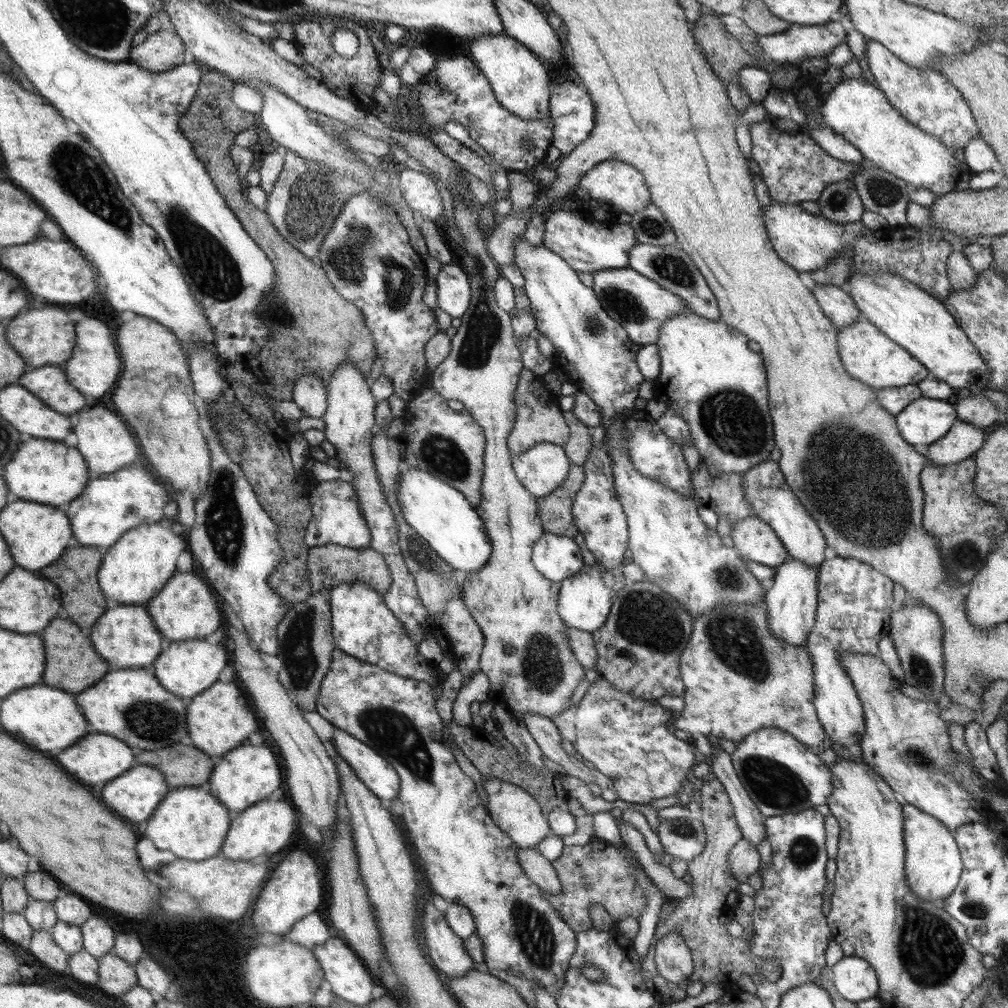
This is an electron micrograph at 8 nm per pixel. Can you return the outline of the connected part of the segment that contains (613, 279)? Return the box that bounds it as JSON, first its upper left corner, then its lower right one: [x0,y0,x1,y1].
[592,266,687,346]

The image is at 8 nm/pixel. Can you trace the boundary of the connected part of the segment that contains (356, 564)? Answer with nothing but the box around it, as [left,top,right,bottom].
[307,545,393,596]

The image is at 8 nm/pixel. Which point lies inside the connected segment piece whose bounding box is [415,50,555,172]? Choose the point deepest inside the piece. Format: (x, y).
(456, 90)

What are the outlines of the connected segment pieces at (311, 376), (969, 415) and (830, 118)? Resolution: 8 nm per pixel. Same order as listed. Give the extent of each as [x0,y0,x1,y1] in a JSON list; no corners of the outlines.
[[293,372,327,419],[954,394,1002,428],[819,79,975,196]]

